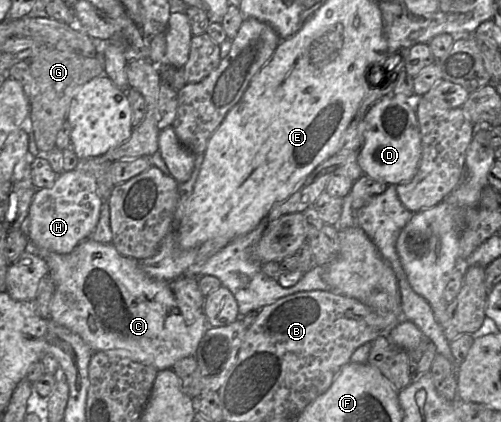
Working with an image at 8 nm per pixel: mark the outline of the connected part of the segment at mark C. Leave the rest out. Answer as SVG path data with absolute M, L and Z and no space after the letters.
M91 237L82 241L71 253L59 254L41 250L28 239L27 251L38 254L49 266L49 274L55 284L50 305L50 318L78 334L96 351L127 357L152 366L158 371L171 369L180 359L194 357L203 335L208 329L204 314L188 323L176 302L171 283L148 276L139 260L121 255L112 243L101 243Z

